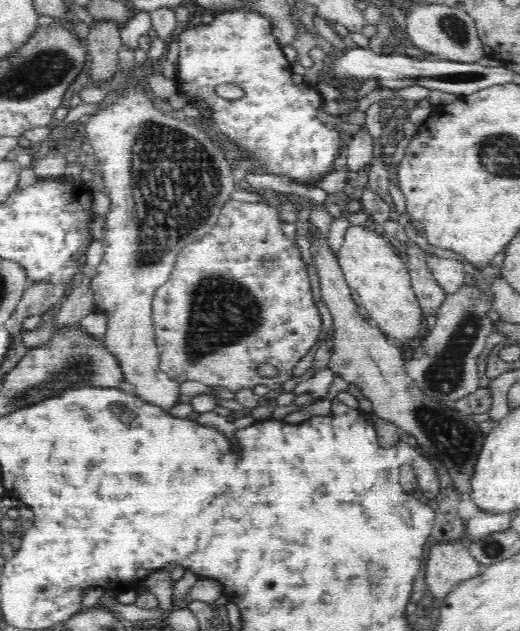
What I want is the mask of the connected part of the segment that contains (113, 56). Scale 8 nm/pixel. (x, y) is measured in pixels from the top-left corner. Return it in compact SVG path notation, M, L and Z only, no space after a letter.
M97 21L90 24L86 40L87 54L91 56L90 81L98 86L111 81L119 73L119 47L122 45L119 24Z

